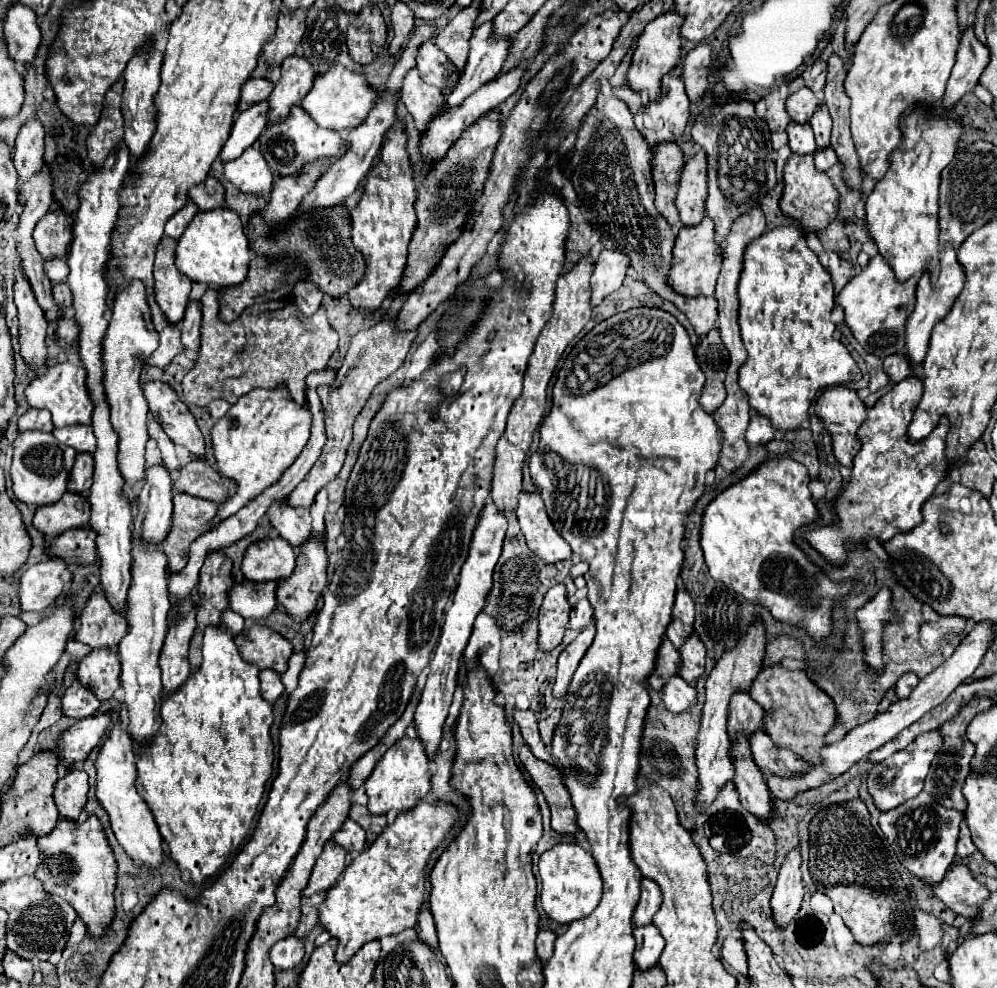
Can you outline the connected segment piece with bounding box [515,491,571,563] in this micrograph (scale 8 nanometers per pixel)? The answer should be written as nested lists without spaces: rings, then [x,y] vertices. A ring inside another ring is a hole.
[[[521,493],[517,505],[517,519],[525,535],[527,547],[545,563],[559,563],[571,559],[569,543],[555,531],[545,513],[539,493]]]

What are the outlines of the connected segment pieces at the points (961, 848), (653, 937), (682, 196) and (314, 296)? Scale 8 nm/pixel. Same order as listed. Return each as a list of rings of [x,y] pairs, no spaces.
[[[961,821],[961,833],[959,833],[959,841],[957,841],[957,855],[959,857],[969,857],[975,851],[975,845],[971,841],[969,835],[969,827],[965,821]]]
[[[635,927],[633,931],[635,941],[637,941],[637,951],[635,951],[635,963],[639,969],[649,969],[659,961],[659,955],[665,947],[665,939],[657,931],[657,927]]]
[[[699,151],[683,167],[679,193],[675,199],[679,219],[683,225],[697,225],[705,217],[707,199],[707,159],[705,151]]]
[[[305,281],[297,283],[293,287],[291,295],[293,295],[293,303],[297,305],[297,309],[305,315],[313,315],[323,301],[323,293],[317,289],[317,285],[305,283]]]

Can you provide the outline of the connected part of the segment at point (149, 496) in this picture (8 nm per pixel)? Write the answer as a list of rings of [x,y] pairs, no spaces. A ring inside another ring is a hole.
[[[163,463],[149,467],[139,495],[139,509],[133,521],[133,539],[161,545],[171,527],[173,481]]]

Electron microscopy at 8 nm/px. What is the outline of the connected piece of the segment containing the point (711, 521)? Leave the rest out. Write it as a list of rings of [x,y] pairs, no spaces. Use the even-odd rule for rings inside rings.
[[[767,459],[757,469],[749,473],[749,477],[743,477],[741,481],[729,485],[725,491],[721,491],[703,511],[701,521],[701,537],[699,545],[709,569],[709,575],[727,587],[731,587],[735,593],[743,595],[749,601],[761,601],[763,607],[771,611],[771,615],[779,621],[805,625],[809,635],[821,643],[825,635],[829,635],[831,619],[829,611],[835,601],[839,601],[843,595],[847,595],[855,583],[851,579],[843,583],[833,583],[827,579],[823,571],[819,571],[803,553],[793,545],[793,533],[809,525],[817,519],[817,507],[811,501],[809,491],[809,473],[807,469],[793,461],[793,459]]]

